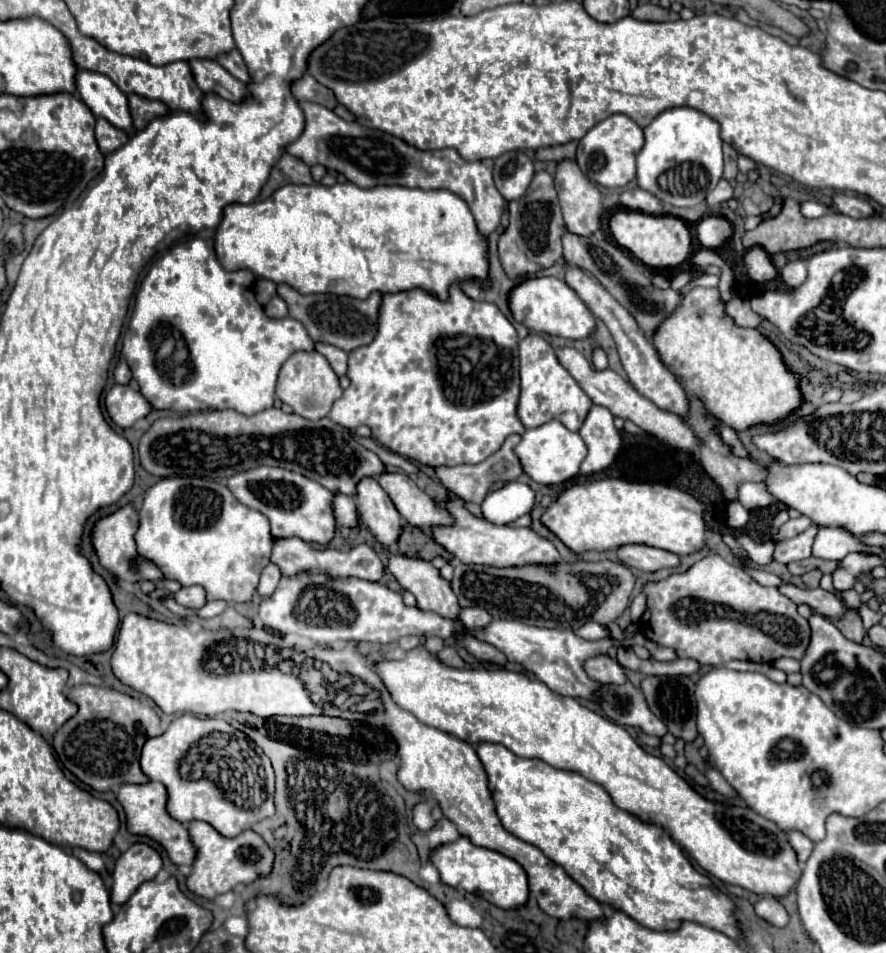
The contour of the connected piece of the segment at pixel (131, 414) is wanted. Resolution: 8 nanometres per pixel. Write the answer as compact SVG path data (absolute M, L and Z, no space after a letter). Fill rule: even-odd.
M114 385L106 399L106 411L118 427L132 427L138 419L146 417L154 407L144 399L144 395L130 385Z

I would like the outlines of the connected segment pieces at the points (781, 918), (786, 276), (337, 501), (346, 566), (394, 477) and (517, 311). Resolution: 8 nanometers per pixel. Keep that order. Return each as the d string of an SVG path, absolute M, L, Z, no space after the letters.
M762 897L756 905L756 915L774 927L784 927L788 923L788 913L776 897Z
M800 259L786 263L786 265L780 269L780 277L782 277L782 281L784 281L786 285L790 285L790 287L802 285L804 279L806 279L806 263L800 261Z
M334 493L332 515L336 519L336 525L340 525L340 527L348 527L348 529L358 527L358 511L356 511L356 503L350 495Z
M298 537L278 539L272 549L272 563L276 563L282 575L296 575L298 571L326 571L334 577L358 577L366 581L382 581L384 579L384 565L376 551L368 545L356 545L350 551L334 551L334 549L316 549L312 543L306 543Z
M384 471L376 477L382 489L390 495L398 513L414 527L430 531L432 525L450 525L450 515L436 507L432 497L428 497L408 475Z
M556 277L528 279L510 293L510 309L516 321L524 323L534 333L548 333L570 341L590 339L596 333L596 317L578 293Z

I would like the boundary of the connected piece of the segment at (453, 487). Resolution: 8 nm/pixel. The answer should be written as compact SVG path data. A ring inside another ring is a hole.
M510 435L506 439L506 443L494 453L490 455L486 461L482 463L476 463L476 465L454 465L454 467L446 467L446 465L440 465L436 467L436 477L444 483L444 487L452 493L458 493L458 497L462 497L464 501L472 501L472 503L480 503L488 489L492 489L494 485L502 485L506 481L516 481L522 477L522 467L518 463L518 457L514 455L514 445L518 443L518 435Z

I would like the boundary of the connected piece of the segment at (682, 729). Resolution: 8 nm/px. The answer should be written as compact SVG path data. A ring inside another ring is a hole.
M644 677L640 689L646 697L650 711L664 721L672 735L684 741L696 739L698 729L694 681L690 677Z

